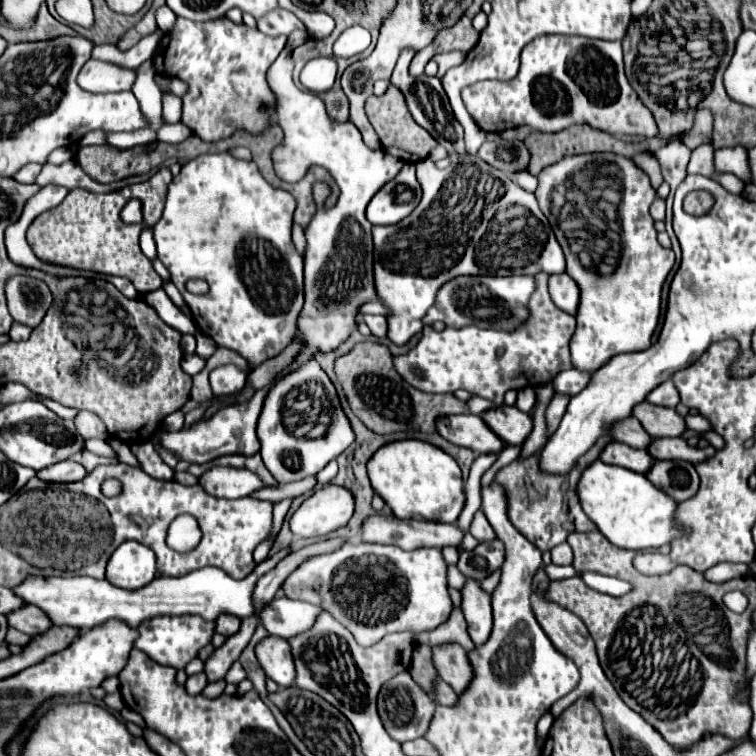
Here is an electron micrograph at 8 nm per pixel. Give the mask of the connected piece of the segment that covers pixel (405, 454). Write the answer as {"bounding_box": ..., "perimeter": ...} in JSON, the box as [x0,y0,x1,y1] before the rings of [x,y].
{"bounding_box":[367,440,465,522],"perimeter":[[[395,440],[381,446],[367,462],[373,490],[387,502],[397,518],[455,522],[463,510],[465,494],[457,462],[441,448],[423,440]]]}

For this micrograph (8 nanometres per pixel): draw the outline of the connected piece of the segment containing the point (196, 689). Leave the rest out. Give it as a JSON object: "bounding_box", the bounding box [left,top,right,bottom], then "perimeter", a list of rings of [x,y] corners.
{"bounding_box":[185,672,207,694],"perimeter":[[[199,672],[199,674],[189,676],[187,682],[185,682],[185,688],[187,688],[189,694],[201,694],[205,686],[207,686],[207,676],[205,676],[205,672]]]}

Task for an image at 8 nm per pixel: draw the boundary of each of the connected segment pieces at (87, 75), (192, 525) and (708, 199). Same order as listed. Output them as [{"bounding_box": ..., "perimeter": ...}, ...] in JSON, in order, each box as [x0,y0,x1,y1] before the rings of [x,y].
[{"bounding_box":[77,60,135,92],"perimeter":[[[91,60],[83,70],[79,72],[77,78],[79,86],[87,92],[121,92],[121,90],[131,90],[135,82],[135,72],[111,62],[103,60]]]},{"bounding_box":[166,514,202,553],"perimeter":[[[181,514],[179,518],[175,518],[175,522],[171,522],[166,542],[173,550],[185,553],[198,545],[201,536],[202,533],[195,518],[191,514]]]},{"bounding_box":[685,192,713,214],"perimeter":[[[691,192],[691,194],[687,194],[687,198],[685,198],[685,210],[689,212],[689,214],[705,214],[705,212],[709,212],[709,208],[713,206],[713,196],[711,194],[707,194],[707,192]]]}]

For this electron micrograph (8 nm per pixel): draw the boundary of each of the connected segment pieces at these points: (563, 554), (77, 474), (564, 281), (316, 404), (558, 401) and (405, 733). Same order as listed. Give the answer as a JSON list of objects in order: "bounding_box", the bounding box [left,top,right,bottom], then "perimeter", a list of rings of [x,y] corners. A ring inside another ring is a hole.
[{"bounding_box":[551,542,573,566],"perimeter":[[[567,542],[563,544],[557,544],[553,550],[551,550],[551,560],[559,566],[567,566],[573,562],[573,552],[571,552],[571,546]]]},{"bounding_box":[37,460,87,482],"perimeter":[[[63,460],[63,462],[57,462],[55,466],[47,466],[39,470],[37,476],[47,482],[77,482],[87,476],[87,470],[73,460]]]},{"bounding_box":[549,274,579,316],"perimeter":[[[551,274],[549,276],[549,294],[555,306],[575,316],[579,306],[579,286],[575,280],[569,278],[569,274]]]},{"bounding_box":[257,358,355,484],"perimeter":[[[313,358],[303,362],[297,370],[287,372],[267,390],[257,422],[257,436],[261,442],[263,462],[279,484],[289,484],[317,474],[355,440],[349,420],[339,406],[335,386]]]},{"bounding_box":[547,394,567,436],"perimeter":[[[555,394],[555,398],[551,398],[551,406],[547,406],[547,434],[551,436],[555,432],[555,426],[559,426],[565,408],[567,408],[567,394]]]},{"bounding_box":[377,670,435,742],"perimeter":[[[405,670],[403,674],[397,674],[395,678],[391,678],[391,682],[385,682],[381,686],[379,698],[377,698],[377,710],[389,736],[397,742],[407,742],[407,740],[421,738],[427,732],[427,724],[433,716],[435,702],[417,682],[413,682],[409,670]]]}]

